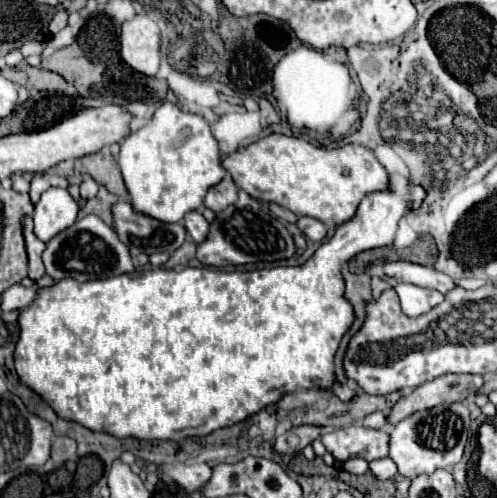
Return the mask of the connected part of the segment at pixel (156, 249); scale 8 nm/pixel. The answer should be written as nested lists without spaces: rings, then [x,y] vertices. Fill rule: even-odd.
[[[119,201],[113,207],[115,231],[119,239],[131,249],[131,255],[139,253],[173,253],[185,243],[187,231],[183,223],[163,223],[147,215],[137,215],[129,201]]]

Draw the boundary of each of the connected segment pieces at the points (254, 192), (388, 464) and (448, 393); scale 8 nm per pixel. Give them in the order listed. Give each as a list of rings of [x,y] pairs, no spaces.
[[[271,133],[245,149],[223,155],[221,165],[247,195],[263,203],[277,203],[297,217],[315,217],[327,227],[337,227],[351,219],[367,193],[385,189],[389,183],[385,167],[363,145],[349,143],[329,149],[281,133]]]
[[[385,457],[385,459],[377,459],[377,461],[371,461],[369,463],[369,469],[373,471],[373,475],[377,479],[393,479],[397,475],[397,465]]]
[[[441,375],[433,381],[419,385],[413,393],[401,397],[387,415],[387,423],[397,425],[399,421],[417,411],[425,411],[443,403],[465,401],[471,393],[479,391],[481,385],[481,375]]]

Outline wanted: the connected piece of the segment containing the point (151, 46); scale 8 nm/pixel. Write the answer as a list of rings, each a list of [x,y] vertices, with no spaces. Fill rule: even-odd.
[[[135,15],[121,27],[121,57],[137,73],[155,77],[159,69],[159,25],[151,15]]]

